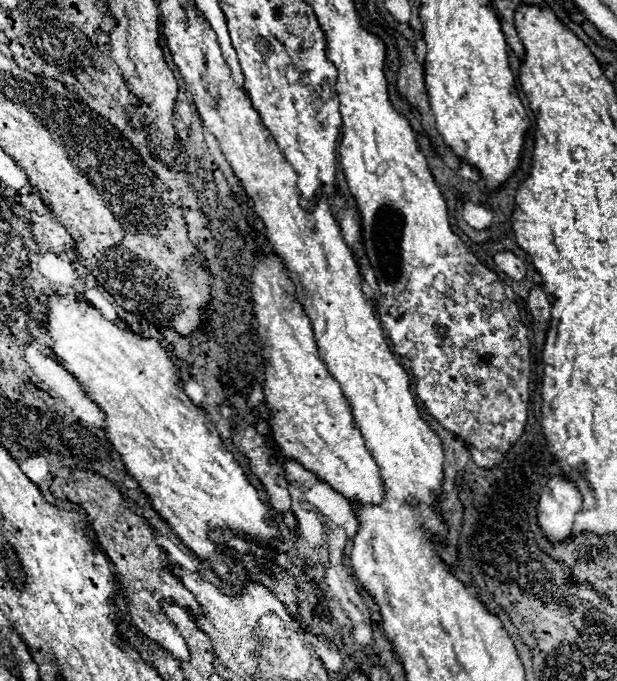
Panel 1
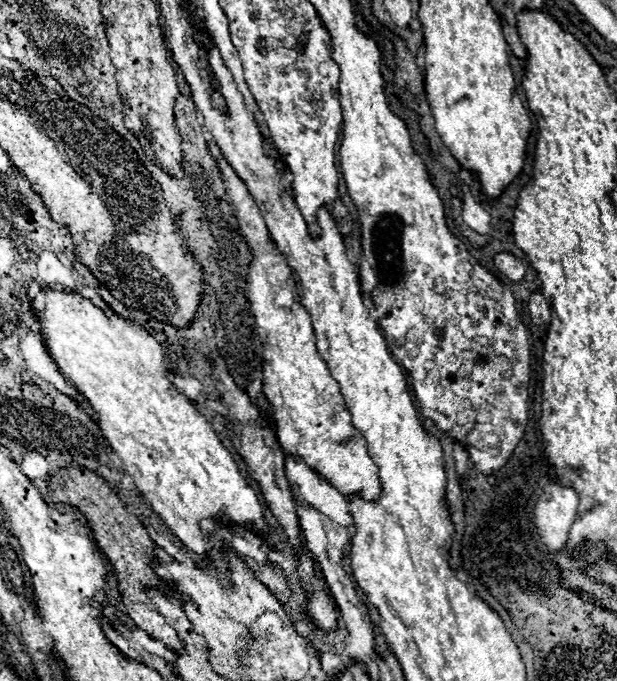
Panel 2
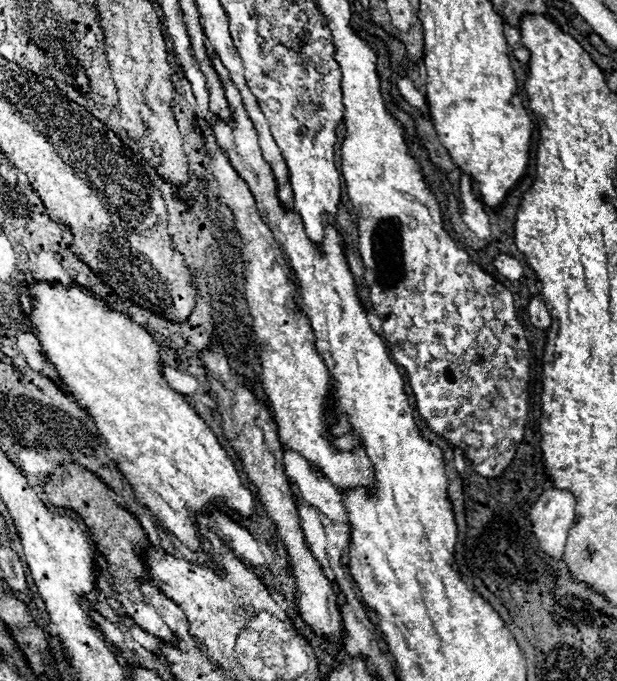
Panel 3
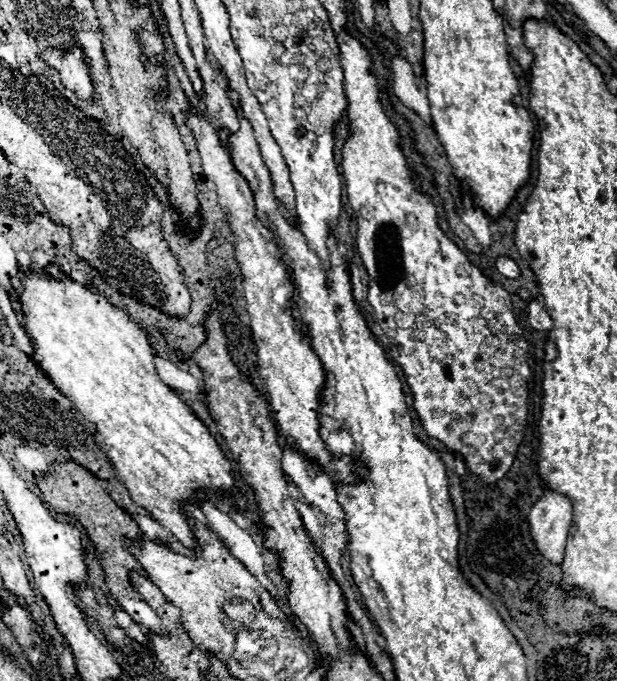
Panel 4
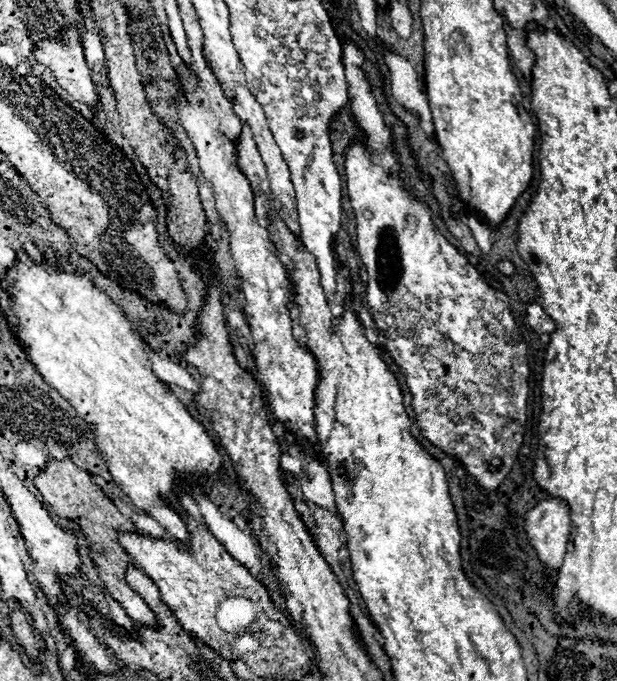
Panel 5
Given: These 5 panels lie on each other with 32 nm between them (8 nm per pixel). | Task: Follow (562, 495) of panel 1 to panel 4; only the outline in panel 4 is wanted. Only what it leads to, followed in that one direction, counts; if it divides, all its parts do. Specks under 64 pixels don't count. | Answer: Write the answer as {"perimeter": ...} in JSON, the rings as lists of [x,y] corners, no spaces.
{"perimeter":[[[550,490],[528,512],[532,542],[552,564],[562,564],[568,532],[572,526],[572,504],[566,496]]]}

